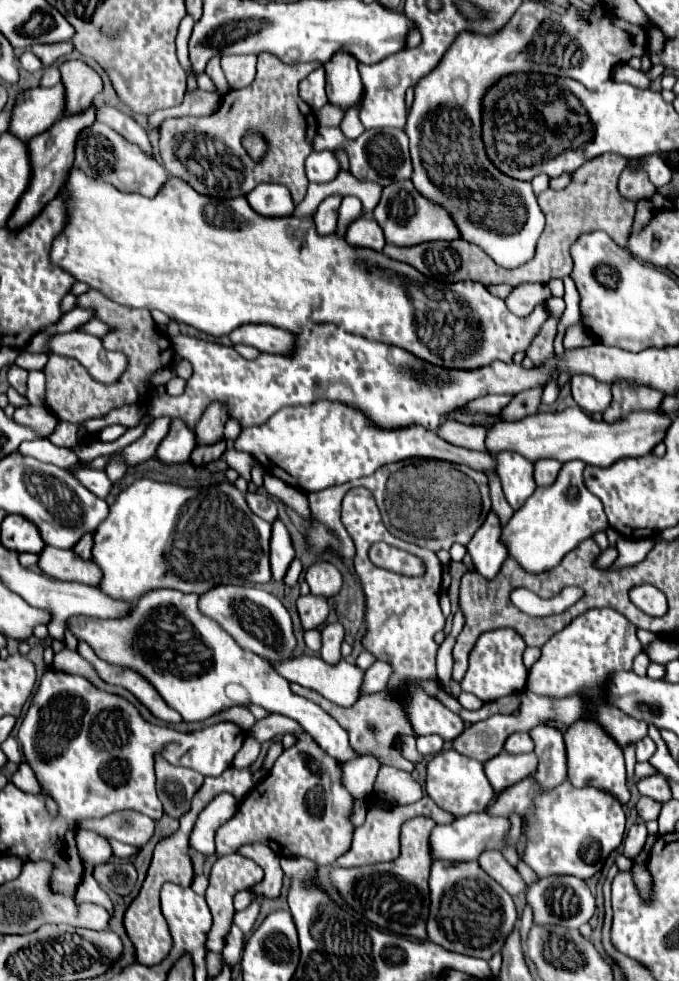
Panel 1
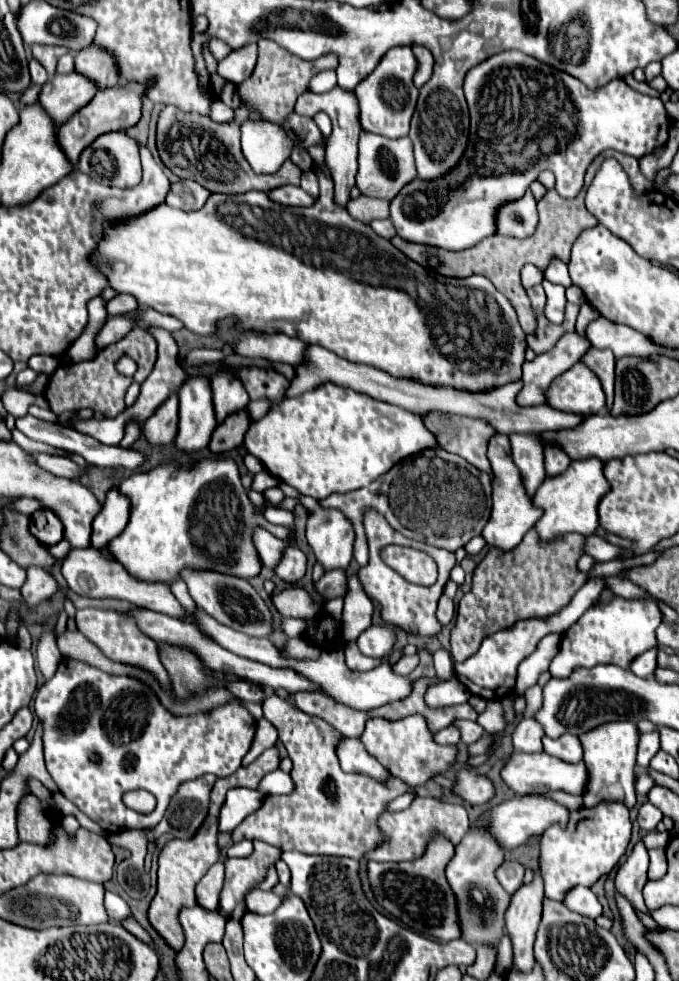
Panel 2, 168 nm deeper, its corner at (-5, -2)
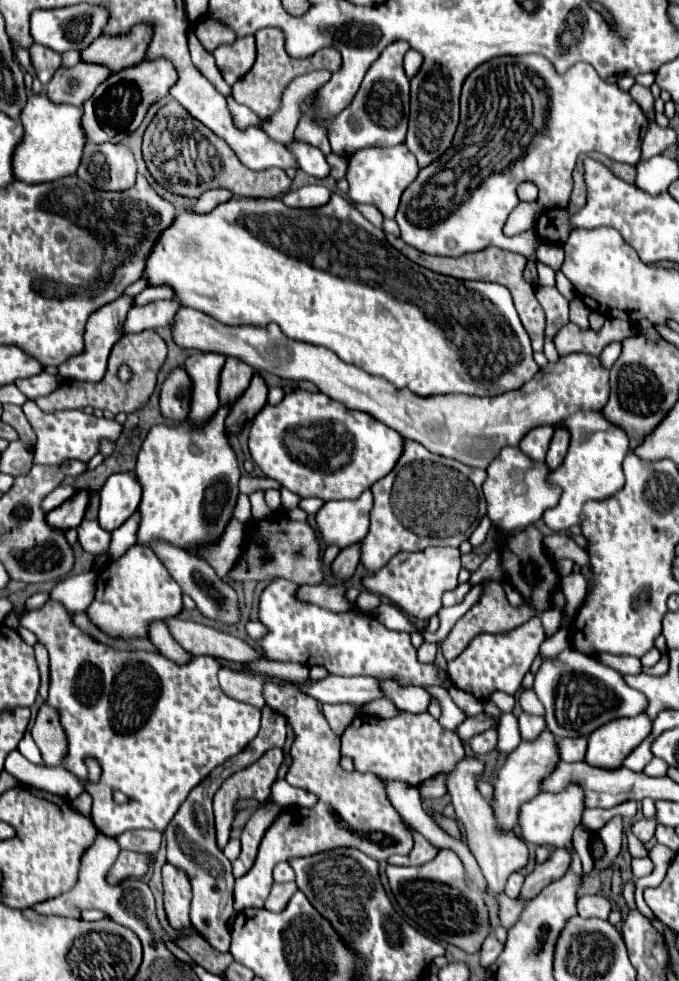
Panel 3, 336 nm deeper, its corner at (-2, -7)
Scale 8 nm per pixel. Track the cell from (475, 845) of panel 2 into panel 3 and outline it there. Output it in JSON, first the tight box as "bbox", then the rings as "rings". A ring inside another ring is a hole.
{"bbox":[493,731,561,829],"rings":[[[549,731],[541,733],[537,741],[521,741],[515,751],[511,751],[503,763],[503,767],[497,773],[495,779],[495,799],[493,799],[493,811],[497,815],[497,821],[505,829],[517,827],[517,813],[525,801],[531,801],[541,791],[541,783],[553,769],[557,767],[561,759],[557,757],[557,737],[553,737]]]}

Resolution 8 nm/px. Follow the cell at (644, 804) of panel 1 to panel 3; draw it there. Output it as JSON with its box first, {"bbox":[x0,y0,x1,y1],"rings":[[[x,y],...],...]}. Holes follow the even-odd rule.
{"bbox":[631,819,657,843],"rings":[[[639,819],[639,821],[635,821],[633,825],[631,825],[631,831],[635,833],[635,837],[641,841],[641,843],[649,843],[651,839],[653,839],[653,835],[655,835],[655,825],[657,825],[657,821],[655,819]]]}

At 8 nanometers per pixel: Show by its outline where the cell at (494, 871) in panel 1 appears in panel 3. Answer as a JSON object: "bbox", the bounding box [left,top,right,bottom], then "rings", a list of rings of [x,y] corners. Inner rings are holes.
{"bbox":[505,873,525,897],"rings":[[[513,873],[513,875],[509,875],[509,879],[507,879],[507,885],[505,885],[505,893],[509,895],[509,897],[519,897],[521,895],[521,887],[523,887],[523,881],[525,881],[525,877],[521,875],[521,873]]]}

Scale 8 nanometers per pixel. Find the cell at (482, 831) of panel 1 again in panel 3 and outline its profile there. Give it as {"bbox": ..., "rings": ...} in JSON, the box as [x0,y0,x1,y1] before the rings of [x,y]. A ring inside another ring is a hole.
{"bbox":[519,783,585,875],"rings":[[[569,783],[567,789],[563,789],[561,793],[539,793],[537,797],[533,797],[531,801],[527,801],[521,807],[519,813],[519,825],[521,825],[521,837],[529,843],[535,845],[553,845],[553,847],[567,847],[572,854],[571,870],[583,875],[582,863],[577,853],[571,845],[571,835],[573,829],[581,823],[581,811],[585,811],[585,803],[583,803],[583,789],[577,783]],[[557,839],[565,839],[565,841],[557,841]]]}

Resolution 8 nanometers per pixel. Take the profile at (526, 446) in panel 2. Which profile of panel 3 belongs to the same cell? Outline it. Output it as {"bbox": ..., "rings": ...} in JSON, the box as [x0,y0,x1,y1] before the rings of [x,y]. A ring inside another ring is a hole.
{"bbox":[519,427,555,461],"rings":[[[537,427],[537,429],[531,429],[519,443],[519,449],[529,455],[531,459],[535,461],[545,461],[545,455],[547,455],[547,447],[549,447],[549,441],[553,437],[555,429],[553,427]]]}

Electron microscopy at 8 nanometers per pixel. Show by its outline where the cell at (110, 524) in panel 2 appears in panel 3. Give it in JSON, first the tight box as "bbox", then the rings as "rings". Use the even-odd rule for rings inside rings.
{"bbox":[99,473,141,531],"rings":[[[115,473],[111,475],[101,495],[101,511],[99,511],[99,523],[105,531],[113,531],[123,521],[131,517],[131,513],[139,507],[141,501],[141,485],[137,485],[137,477],[131,473]]]}

